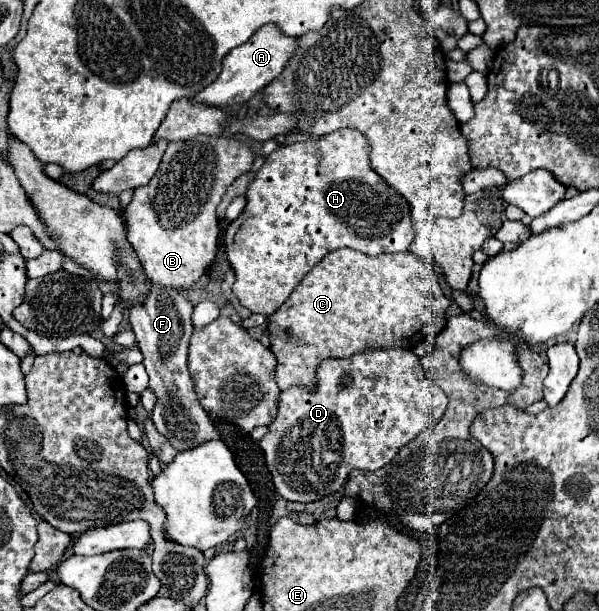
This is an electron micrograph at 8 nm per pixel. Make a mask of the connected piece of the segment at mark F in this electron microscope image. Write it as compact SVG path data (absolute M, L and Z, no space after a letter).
M122 265L118 267L118 297L130 303L128 319L136 333L138 347L144 353L144 367L150 375L150 389L156 393L158 401L152 411L152 423L178 451L194 449L210 439L220 439L208 413L198 403L194 385L186 367L188 341L192 335L192 309L194 305L184 299L174 287L160 287L142 273L128 273Z

